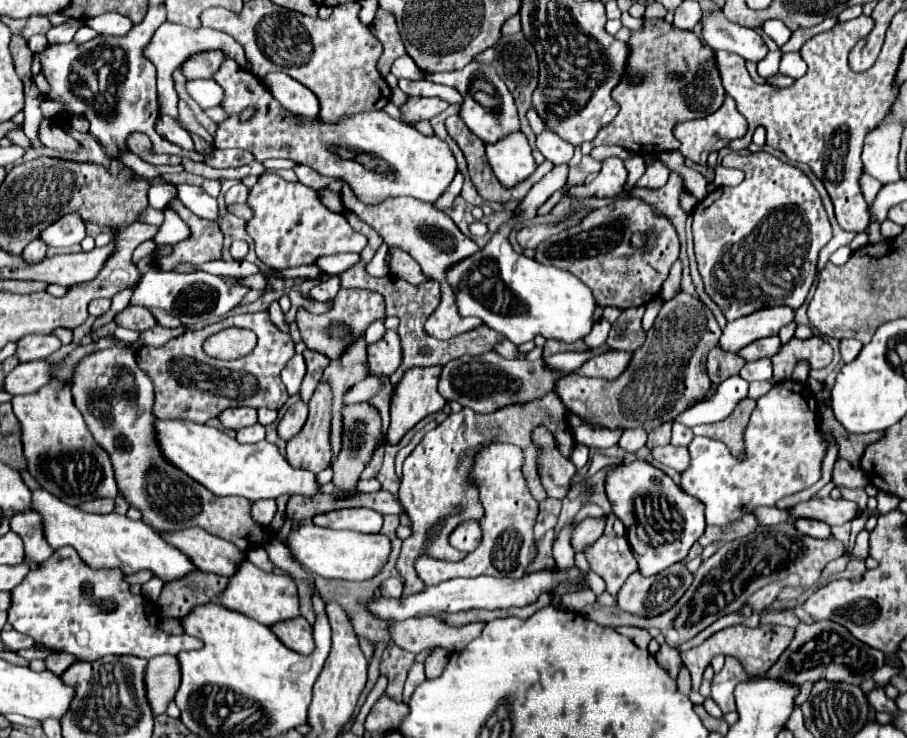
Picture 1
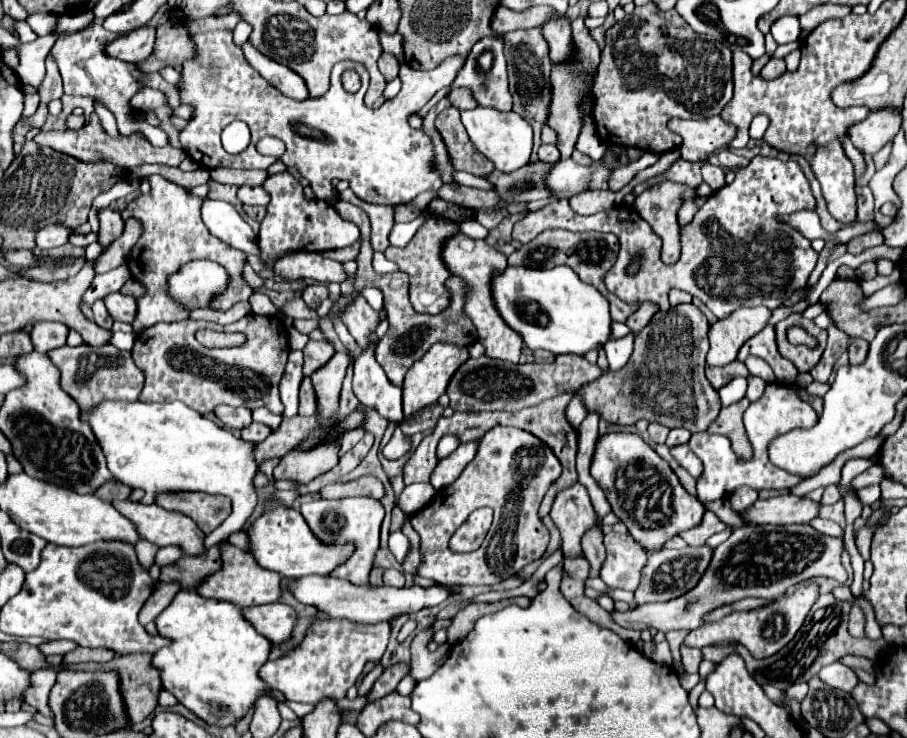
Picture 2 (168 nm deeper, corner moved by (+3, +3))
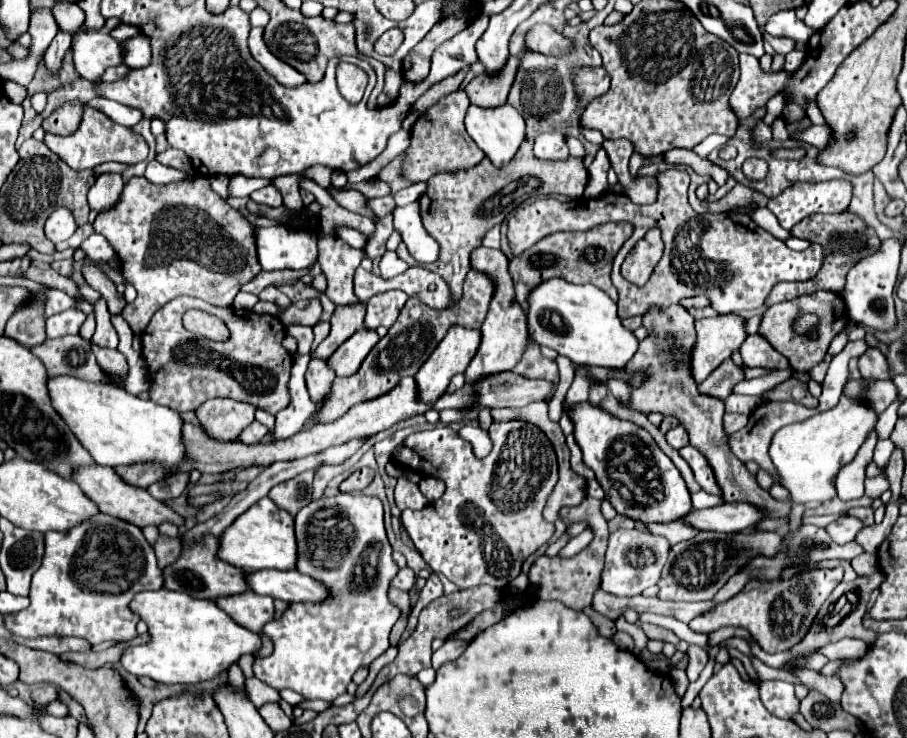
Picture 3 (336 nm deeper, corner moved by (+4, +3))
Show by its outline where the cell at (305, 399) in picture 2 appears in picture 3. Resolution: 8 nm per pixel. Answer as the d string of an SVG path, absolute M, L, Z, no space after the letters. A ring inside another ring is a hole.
M312 358L306 370L306 386L310 392L312 402L322 402L324 396L330 392L332 380L336 378L334 370L328 366L328 360L316 360Z

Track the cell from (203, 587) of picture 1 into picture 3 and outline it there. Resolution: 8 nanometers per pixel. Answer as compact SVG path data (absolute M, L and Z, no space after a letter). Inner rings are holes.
M164 534L158 536L156 540L156 558L158 558L158 566L168 566L172 564L178 556L180 556L180 538L168 538Z

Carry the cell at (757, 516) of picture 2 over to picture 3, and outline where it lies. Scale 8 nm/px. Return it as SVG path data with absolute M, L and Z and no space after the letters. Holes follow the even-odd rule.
M722 502L714 508L702 508L702 510L690 510L682 522L696 530L712 530L712 532L738 532L750 528L754 522L762 520L762 512L756 510L756 506L750 506L746 502L728 504Z

